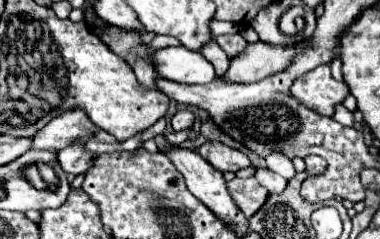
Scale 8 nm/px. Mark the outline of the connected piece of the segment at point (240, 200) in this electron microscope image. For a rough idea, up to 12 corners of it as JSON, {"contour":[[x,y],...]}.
{"contour":[[233,178],[227,188],[247,218],[269,198],[255,178]]}

